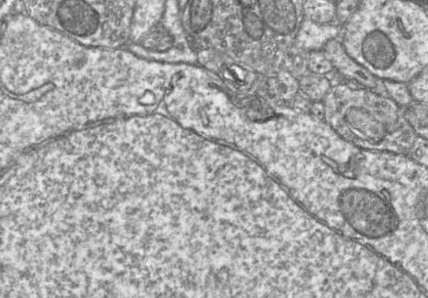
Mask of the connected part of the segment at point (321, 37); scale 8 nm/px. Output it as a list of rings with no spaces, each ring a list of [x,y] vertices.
[[[304,17],[294,45],[309,52],[322,50],[329,40],[341,37],[342,26],[336,22],[318,24]]]

